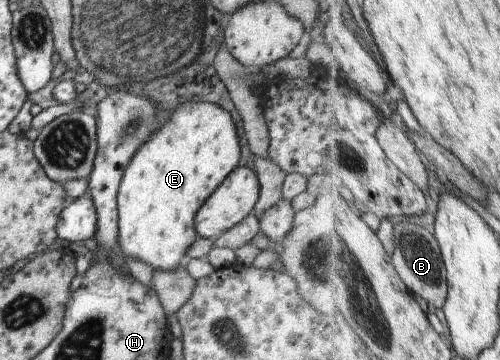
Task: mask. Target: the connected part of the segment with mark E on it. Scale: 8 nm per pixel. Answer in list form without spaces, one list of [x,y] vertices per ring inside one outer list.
[[[200,100],[200,102],[196,102],[196,104],[194,104],[194,102],[182,104],[182,106],[178,106],[174,112],[170,112],[168,119],[163,124],[160,124],[160,128],[158,128],[156,132],[152,132],[152,134],[146,138],[146,142],[130,156],[130,162],[128,162],[128,166],[124,168],[122,178],[120,178],[120,182],[118,182],[118,190],[116,192],[118,240],[116,240],[116,242],[118,242],[121,255],[134,258],[134,260],[138,260],[138,262],[142,262],[142,264],[148,264],[152,270],[170,270],[170,272],[172,272],[172,270],[178,270],[181,265],[184,267],[186,261],[184,254],[186,254],[186,250],[190,248],[190,244],[199,237],[198,234],[194,232],[194,216],[196,212],[198,212],[198,208],[200,208],[200,206],[204,204],[204,200],[218,188],[218,184],[236,168],[239,157],[240,144],[236,134],[236,127],[230,114],[219,104]]]

